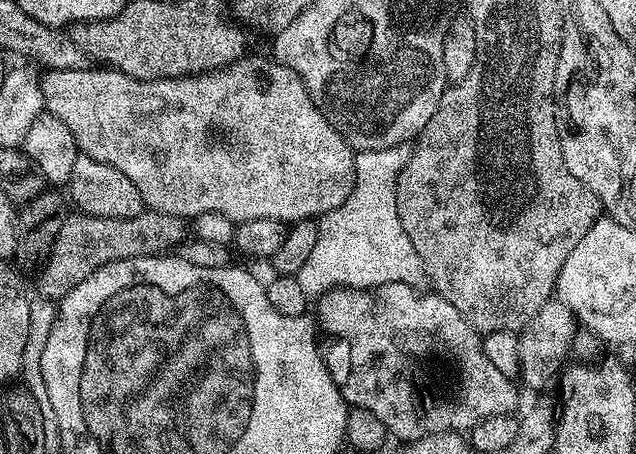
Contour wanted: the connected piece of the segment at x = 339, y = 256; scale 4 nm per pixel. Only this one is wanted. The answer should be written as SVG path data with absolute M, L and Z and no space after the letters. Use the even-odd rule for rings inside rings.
M404 142L382 150L362 150L356 155L353 190L347 196L347 200L339 204L339 208L321 215L317 222L315 249L296 275L303 292L307 292L309 299L317 300L322 294L338 288L369 290L373 286L396 282L420 287L426 281L423 260L419 252L415 252L415 244L411 244L411 236L403 232L403 224L399 220L399 208L395 200L397 174L403 172L412 154L413 146Z

